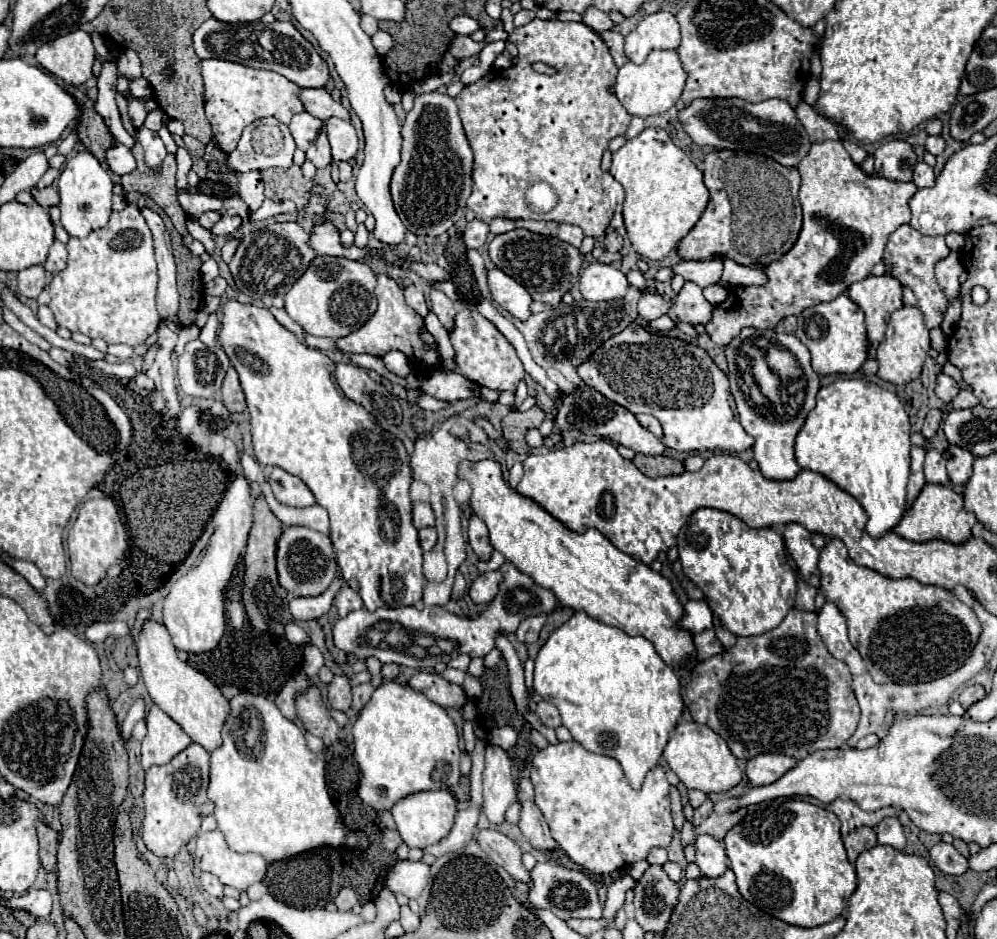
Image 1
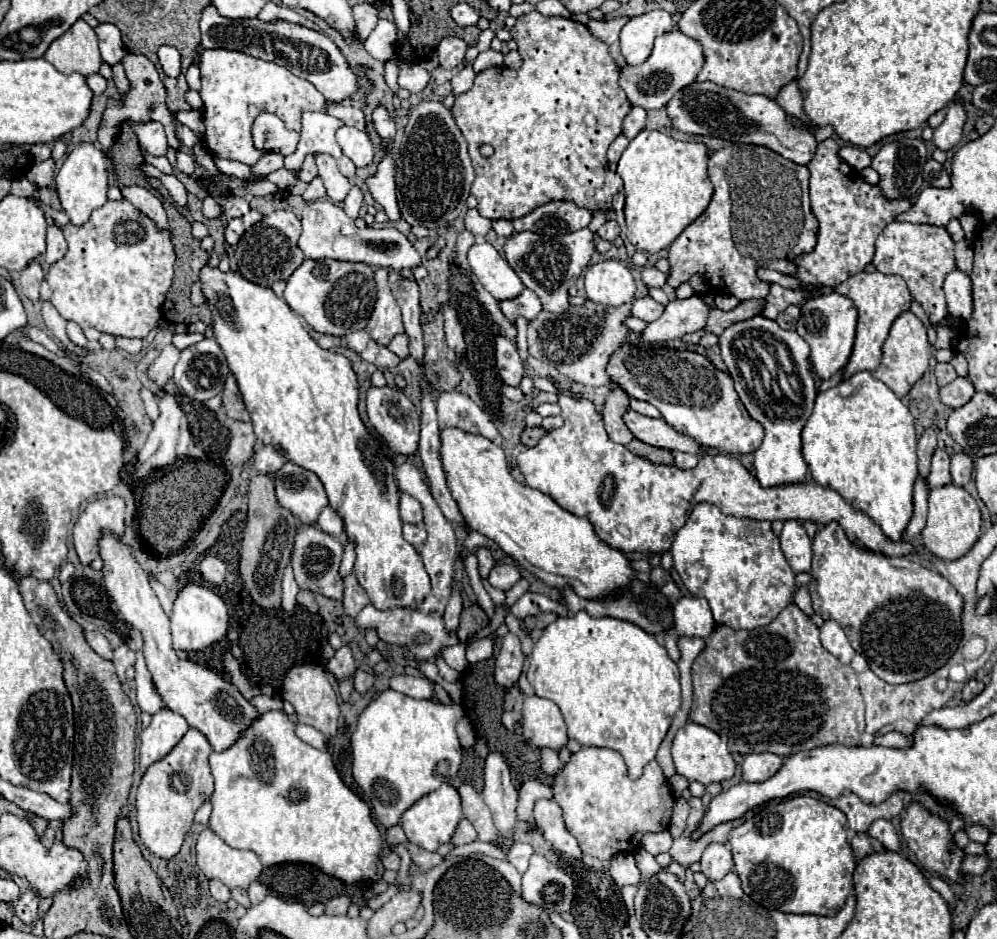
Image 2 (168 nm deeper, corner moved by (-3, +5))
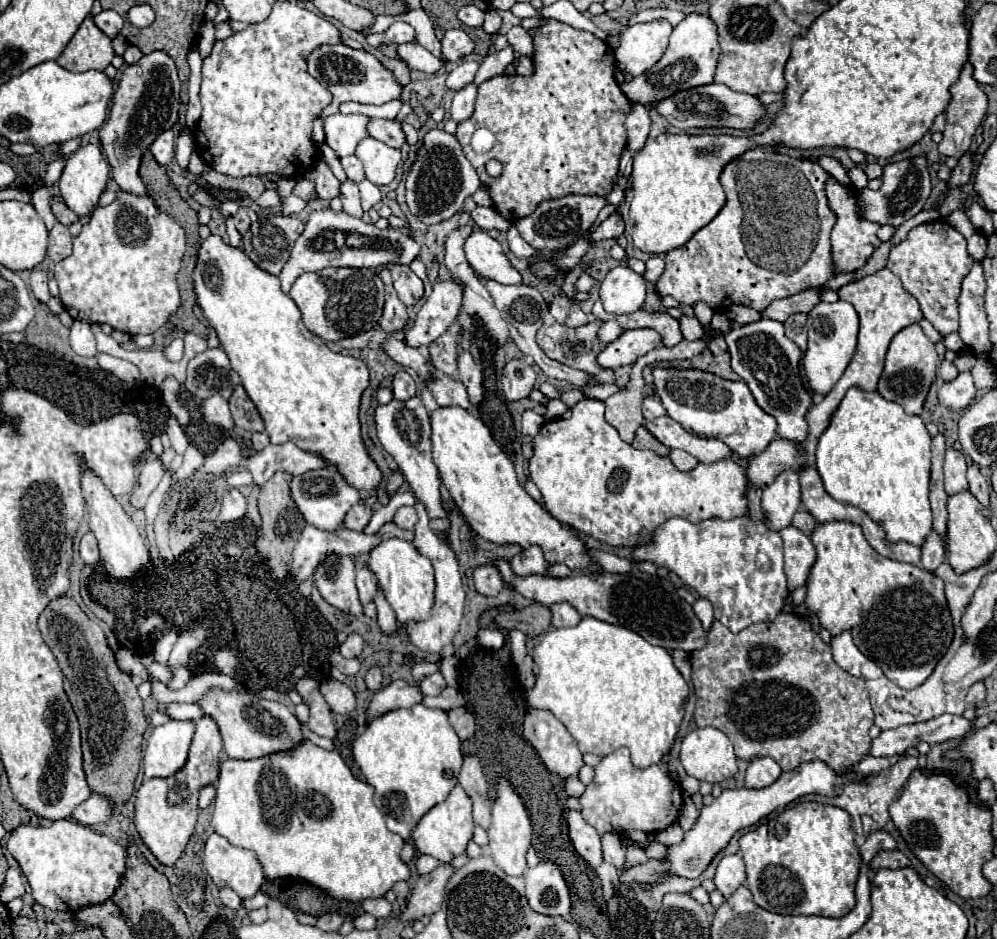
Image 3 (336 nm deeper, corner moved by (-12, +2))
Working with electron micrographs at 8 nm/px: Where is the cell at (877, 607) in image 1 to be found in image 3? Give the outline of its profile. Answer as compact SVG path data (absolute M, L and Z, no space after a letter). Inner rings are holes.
M829 521L817 525L809 539L815 545L817 557L807 577L807 609L819 617L821 625L831 635L849 631L859 651L875 661L885 677L895 685L903 689L919 687L927 679L927 675L931 675L953 639L953 625L943 593L943 581L917 565L875 555L875 551L871 551L871 545L865 541L861 527L849 521Z

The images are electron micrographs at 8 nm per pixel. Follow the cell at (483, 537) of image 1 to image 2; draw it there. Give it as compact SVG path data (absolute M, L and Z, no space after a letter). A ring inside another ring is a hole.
M480 548L478 552L476 552L476 556L478 556L478 570L480 570L480 576L488 576L488 572L492 570L492 566L494 566L494 558L492 558L492 552L490 552L490 548Z

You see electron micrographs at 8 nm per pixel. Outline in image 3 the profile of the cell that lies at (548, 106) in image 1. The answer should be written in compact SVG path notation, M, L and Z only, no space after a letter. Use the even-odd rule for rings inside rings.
M547 19L541 27L531 29L529 35L535 43L533 63L535 73L531 77L493 77L479 85L475 113L471 119L459 123L457 139L463 147L465 157L475 167L483 187L491 193L495 211L505 219L521 219L535 211L545 199L559 199L571 193L579 195L601 195L607 197L617 183L619 157L627 143L625 117L631 111L631 101L625 97L613 77L615 57L613 49L597 39L593 33L575 29L555 19ZM487 127L495 133L495 147L487 153L475 153L471 149L471 135L475 129ZM489 159L497 159L503 165L501 177L491 177L485 171Z

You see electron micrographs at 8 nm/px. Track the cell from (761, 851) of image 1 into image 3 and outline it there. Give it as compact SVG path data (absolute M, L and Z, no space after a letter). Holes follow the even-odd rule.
M799 803L795 807L781 811L779 815L777 813L769 815L767 819L761 821L761 825L757 829L745 833L739 839L743 861L745 861L745 867L747 867L747 887L753 893L753 901L761 909L767 909L767 911L773 911L773 913L779 913L779 915L823 915L823 917L843 917L843 915L847 915L855 907L855 883L857 883L857 875L859 875L859 867L861 867L861 855L859 855L859 849L853 843L853 837L855 837L855 833L851 831L851 817L841 807L823 805L823 803Z

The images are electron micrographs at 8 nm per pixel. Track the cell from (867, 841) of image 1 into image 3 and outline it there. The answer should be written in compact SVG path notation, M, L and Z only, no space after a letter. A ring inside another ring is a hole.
M881 851L871 861L871 869L873 871L879 871L879 869L901 869L901 867L909 867L909 859L901 851Z

